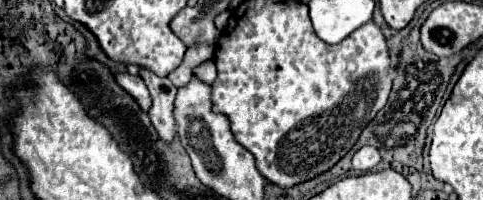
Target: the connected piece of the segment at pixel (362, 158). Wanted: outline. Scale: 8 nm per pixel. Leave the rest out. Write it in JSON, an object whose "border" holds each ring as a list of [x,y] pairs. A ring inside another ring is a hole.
{"border":[[[363,146],[353,154],[353,170],[367,172],[381,162],[381,156],[375,146]]]}

